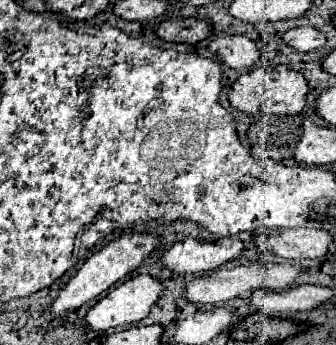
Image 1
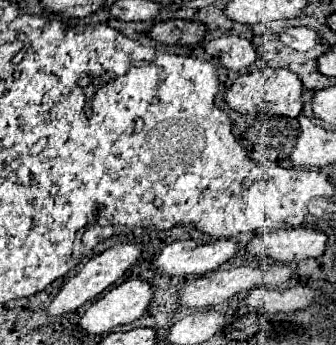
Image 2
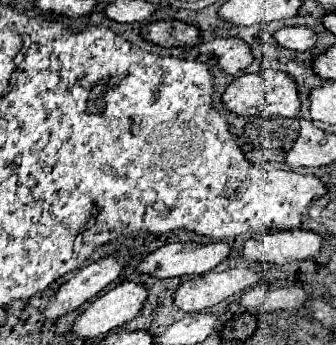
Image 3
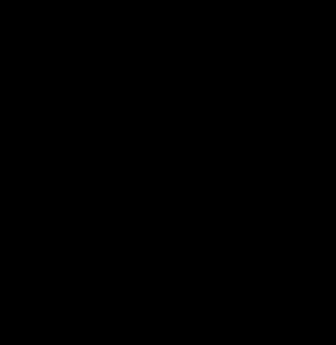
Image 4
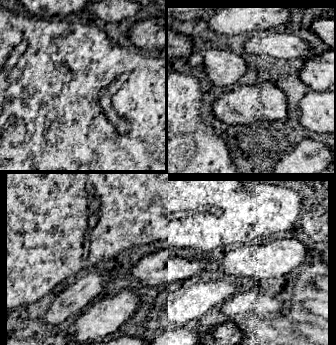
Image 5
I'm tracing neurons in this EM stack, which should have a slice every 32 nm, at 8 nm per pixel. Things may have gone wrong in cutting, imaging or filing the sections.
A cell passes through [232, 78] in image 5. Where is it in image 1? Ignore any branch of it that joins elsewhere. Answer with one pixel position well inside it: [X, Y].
[239, 52]

